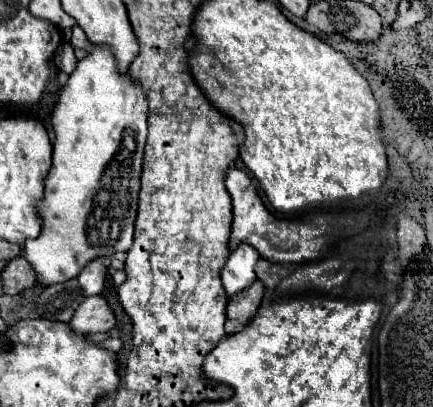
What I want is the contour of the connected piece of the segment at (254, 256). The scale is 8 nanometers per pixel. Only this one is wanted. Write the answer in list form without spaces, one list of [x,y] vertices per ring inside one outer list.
[[[240,244],[236,252],[230,252],[224,268],[222,268],[222,284],[228,296],[234,296],[248,288],[256,280],[254,266],[258,262],[258,252],[250,244]]]

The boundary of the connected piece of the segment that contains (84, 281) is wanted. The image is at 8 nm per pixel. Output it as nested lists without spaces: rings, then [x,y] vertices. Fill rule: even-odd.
[[[100,258],[86,264],[86,268],[78,274],[78,282],[80,282],[80,288],[82,288],[84,296],[96,296],[96,294],[102,292],[104,274],[106,274],[106,266]]]

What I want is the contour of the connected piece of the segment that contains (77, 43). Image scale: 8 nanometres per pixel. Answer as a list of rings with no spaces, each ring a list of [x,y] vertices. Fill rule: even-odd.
[[[75,25],[72,28],[70,43],[74,48],[80,48],[88,52],[92,50],[92,44],[89,42],[86,34],[84,34],[84,31],[78,25]]]

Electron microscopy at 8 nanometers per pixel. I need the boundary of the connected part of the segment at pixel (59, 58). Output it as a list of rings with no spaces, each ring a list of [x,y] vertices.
[[[62,44],[62,46],[58,48],[58,52],[56,52],[54,62],[56,62],[58,70],[70,74],[70,72],[76,68],[76,62],[78,62],[78,60],[76,60],[76,56],[74,56],[72,46],[70,46],[70,44]]]

